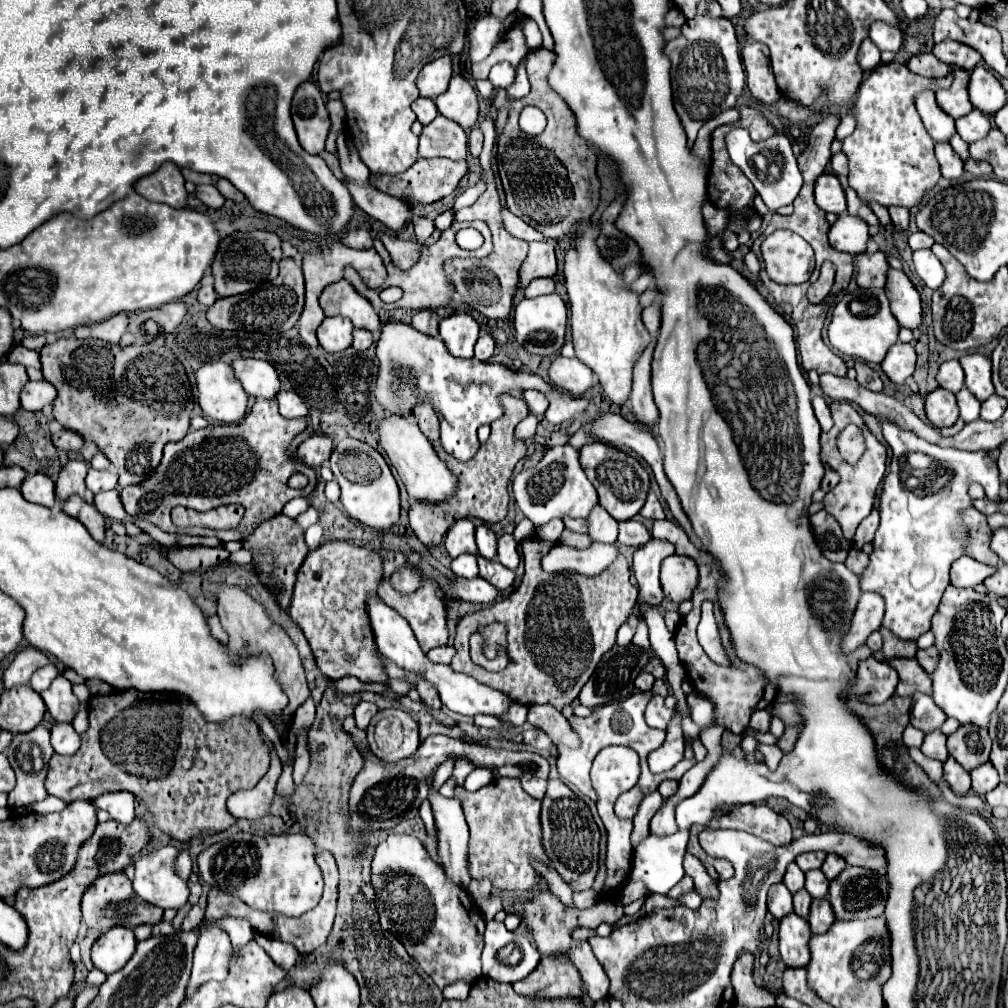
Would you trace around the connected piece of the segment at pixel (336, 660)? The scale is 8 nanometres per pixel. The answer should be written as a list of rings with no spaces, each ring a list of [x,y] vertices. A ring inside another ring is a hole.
[[[348,540],[324,542],[316,550],[308,552],[306,560],[302,562],[288,614],[302,628],[312,648],[316,666],[330,680],[338,680],[342,676],[356,676],[362,682],[382,682],[382,684],[388,682],[384,666],[376,656],[378,648],[376,640],[372,640],[372,626],[368,624],[368,610],[366,610],[368,596],[378,596],[380,582],[382,582],[382,558],[376,552],[366,550]]]

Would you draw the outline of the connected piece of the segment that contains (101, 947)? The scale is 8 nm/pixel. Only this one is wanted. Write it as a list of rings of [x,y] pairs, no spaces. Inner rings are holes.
[[[116,926],[110,928],[92,944],[92,964],[104,974],[112,974],[132,958],[134,950],[136,950],[134,932],[124,926]]]

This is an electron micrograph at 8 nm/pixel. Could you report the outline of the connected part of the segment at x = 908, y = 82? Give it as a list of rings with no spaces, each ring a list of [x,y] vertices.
[[[890,62],[874,68],[860,84],[854,112],[856,130],[844,138],[842,152],[850,160],[848,184],[864,204],[916,206],[940,180],[940,164],[934,156],[934,140],[916,112],[916,96],[932,88],[930,78],[910,72],[904,64]]]

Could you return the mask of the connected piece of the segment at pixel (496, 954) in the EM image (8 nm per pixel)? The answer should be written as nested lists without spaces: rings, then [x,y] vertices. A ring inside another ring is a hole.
[[[496,920],[486,922],[484,942],[486,942],[486,946],[482,952],[482,972],[484,972],[484,976],[498,980],[498,982],[514,984],[522,978],[526,978],[542,960],[542,954],[526,936],[506,930],[506,926],[502,922],[496,922]]]

